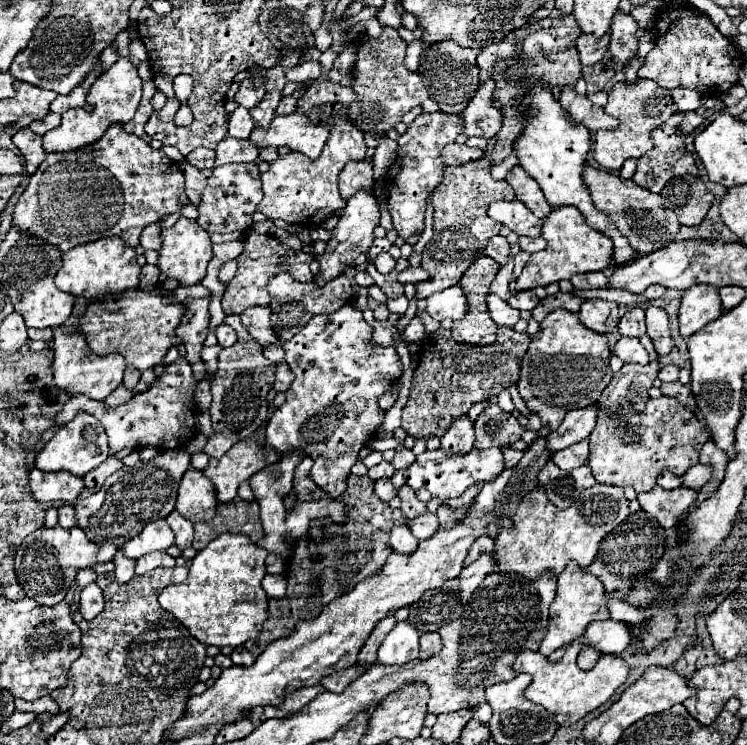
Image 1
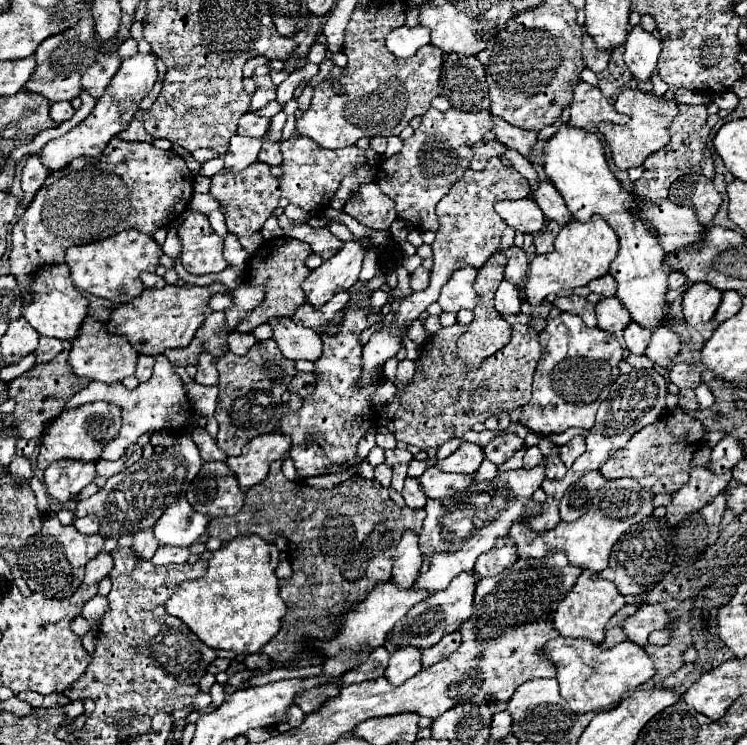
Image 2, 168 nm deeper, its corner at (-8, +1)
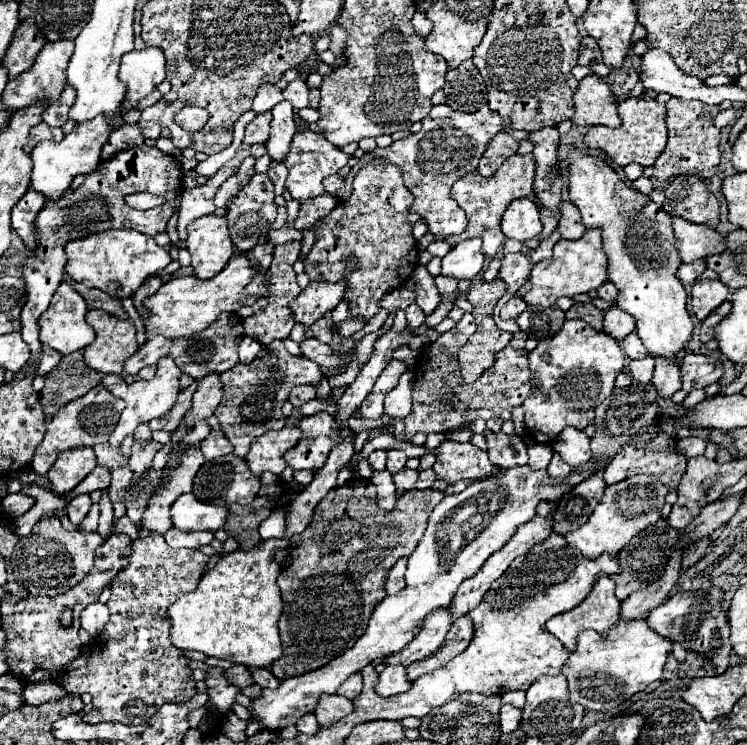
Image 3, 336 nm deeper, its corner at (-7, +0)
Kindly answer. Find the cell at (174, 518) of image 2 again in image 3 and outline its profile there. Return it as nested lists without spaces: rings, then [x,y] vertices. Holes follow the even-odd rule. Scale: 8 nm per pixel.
[[[193,493],[177,497],[171,505],[171,519],[177,531],[217,531],[225,525],[225,517],[225,507],[201,503]]]

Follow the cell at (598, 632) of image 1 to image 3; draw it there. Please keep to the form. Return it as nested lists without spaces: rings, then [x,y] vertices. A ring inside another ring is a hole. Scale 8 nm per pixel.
[[[711,589],[707,593],[677,593],[663,601],[657,609],[651,611],[651,615],[645,619],[647,625],[657,631],[663,637],[671,637],[673,641],[687,641],[687,649],[699,651],[699,653],[711,653],[717,649],[717,661],[713,661],[717,673],[725,673],[729,667],[729,655],[731,655],[731,643],[729,643],[729,625],[727,625],[727,605],[729,595],[725,595],[721,589]]]

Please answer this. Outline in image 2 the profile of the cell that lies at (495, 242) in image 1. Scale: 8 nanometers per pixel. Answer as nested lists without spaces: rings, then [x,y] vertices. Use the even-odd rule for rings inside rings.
[[[516,246],[510,248],[510,250],[506,250],[504,254],[506,254],[506,258],[508,258],[508,264],[506,264],[506,270],[504,270],[506,280],[512,282],[512,284],[522,292],[522,290],[524,290],[522,280],[524,280],[526,274],[528,274],[528,258],[526,258],[524,250],[520,250],[520,248],[516,248]]]

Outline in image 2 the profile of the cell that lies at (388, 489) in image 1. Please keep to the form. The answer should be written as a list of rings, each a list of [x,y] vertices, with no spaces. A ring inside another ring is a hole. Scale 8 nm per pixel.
[[[398,464],[392,468],[392,488],[396,492],[400,492],[404,488],[404,480],[406,480],[406,470],[408,466],[406,464]]]

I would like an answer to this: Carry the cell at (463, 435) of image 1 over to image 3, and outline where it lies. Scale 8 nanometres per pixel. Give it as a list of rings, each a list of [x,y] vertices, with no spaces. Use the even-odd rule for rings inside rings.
[[[447,439],[435,449],[435,457],[437,461],[433,471],[447,483],[455,483],[459,479],[477,481],[499,473],[499,469],[493,469],[487,453],[471,443],[457,443]]]

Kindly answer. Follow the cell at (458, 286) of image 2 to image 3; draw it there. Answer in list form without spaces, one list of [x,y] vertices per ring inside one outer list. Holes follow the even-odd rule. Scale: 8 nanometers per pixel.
[[[467,239],[455,245],[441,259],[441,277],[453,277],[457,281],[473,279],[481,273],[485,255],[481,253],[481,239]]]

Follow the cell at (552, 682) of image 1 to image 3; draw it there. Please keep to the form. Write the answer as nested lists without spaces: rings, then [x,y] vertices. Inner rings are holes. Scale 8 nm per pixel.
[[[645,619],[623,623],[617,621],[617,625],[611,627],[607,635],[599,635],[595,631],[585,631],[577,637],[577,647],[569,655],[567,663],[563,665],[563,675],[569,683],[569,699],[573,703],[579,703],[585,707],[585,711],[611,711],[617,709],[623,701],[631,699],[635,693],[643,691],[649,683],[661,679],[663,665],[667,661],[667,655],[671,653],[671,641],[651,631],[645,623]]]

